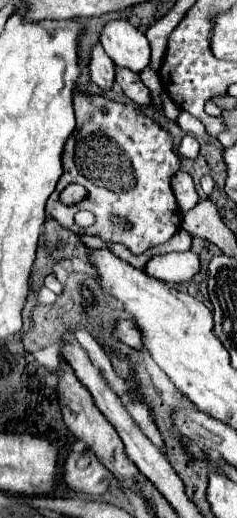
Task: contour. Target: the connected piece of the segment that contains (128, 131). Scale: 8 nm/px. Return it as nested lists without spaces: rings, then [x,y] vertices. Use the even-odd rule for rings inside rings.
[[[76,93],[74,111],[78,127],[66,143],[62,159],[64,175],[46,203],[46,213],[74,233],[96,235],[102,241],[122,243],[136,255],[166,243],[182,225],[180,209],[170,187],[170,177],[180,169],[180,157],[174,153],[170,133],[148,119],[142,111],[116,103],[108,97]],[[68,183],[84,185],[88,189],[88,197],[72,207],[62,205],[58,195]],[[80,209],[88,209],[96,215],[96,223],[92,227],[78,227],[74,223],[74,215]],[[112,215],[126,217],[134,223],[134,229],[116,229],[110,221]]]

